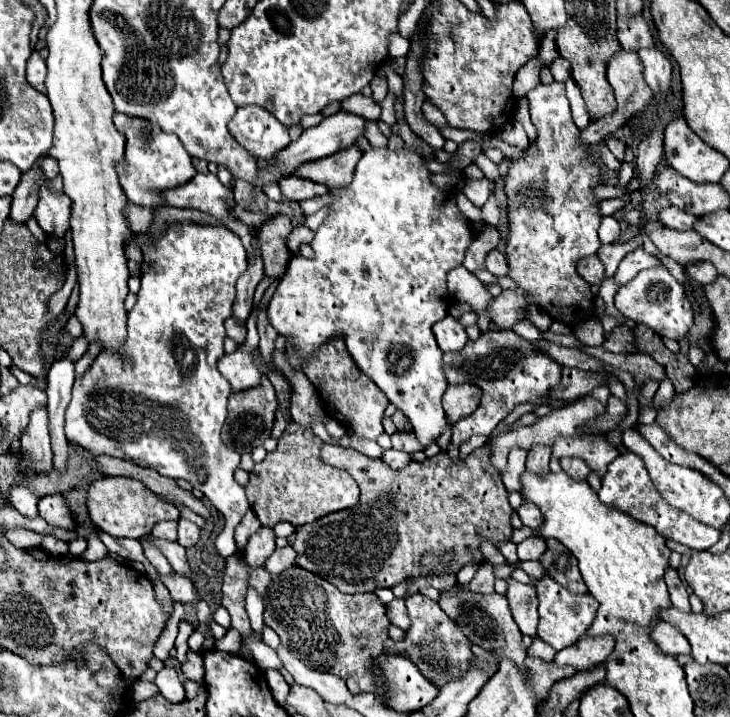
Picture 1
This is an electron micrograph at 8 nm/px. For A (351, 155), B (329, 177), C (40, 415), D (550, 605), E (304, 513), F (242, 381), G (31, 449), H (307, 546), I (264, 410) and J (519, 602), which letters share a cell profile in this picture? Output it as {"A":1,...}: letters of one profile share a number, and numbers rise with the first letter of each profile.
{"A":1,"B":1,"C":2,"D":3,"E":4,"F":5,"G":2,"H":6,"I":7,"J":8}

